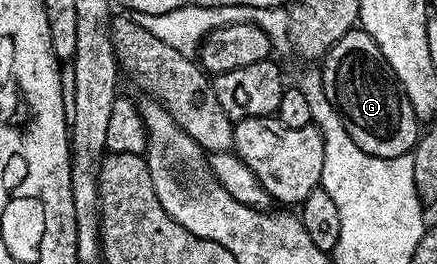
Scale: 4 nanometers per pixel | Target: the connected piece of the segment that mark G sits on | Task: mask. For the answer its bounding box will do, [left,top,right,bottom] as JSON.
[321,29,421,159]

